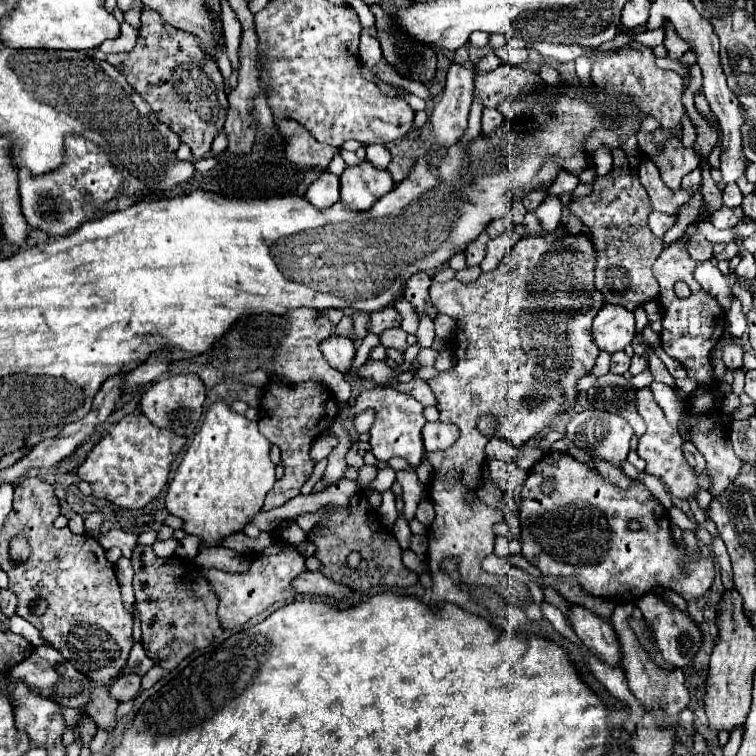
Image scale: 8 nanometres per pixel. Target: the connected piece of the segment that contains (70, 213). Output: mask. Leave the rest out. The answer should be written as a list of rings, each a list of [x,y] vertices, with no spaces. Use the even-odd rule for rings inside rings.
[[[82,136],[66,138],[66,162],[62,162],[54,174],[44,174],[42,178],[30,178],[30,170],[18,170],[18,174],[24,218],[32,228],[46,232],[50,238],[66,236],[98,214],[114,210],[116,200],[124,196],[124,178],[114,170],[110,158]]]

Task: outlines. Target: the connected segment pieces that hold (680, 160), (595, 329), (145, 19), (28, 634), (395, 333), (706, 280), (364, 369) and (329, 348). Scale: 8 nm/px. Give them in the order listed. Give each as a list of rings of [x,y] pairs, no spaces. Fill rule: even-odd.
[[[636,134],[640,150],[658,166],[666,186],[680,190],[680,180],[700,166],[700,156],[694,148],[684,148],[680,140],[670,138],[662,150],[656,148],[652,134]]]
[[[602,306],[592,322],[592,340],[600,352],[620,352],[634,338],[634,312],[622,306]]]
[[[154,10],[142,12],[140,36],[132,52],[108,54],[106,62],[120,70],[130,86],[152,106],[158,122],[174,130],[184,144],[190,146],[196,160],[210,154],[212,140],[224,130],[228,114],[228,98],[224,94],[224,78],[214,58],[202,54],[198,38],[164,24]]]
[[[12,616],[12,618],[10,618],[10,630],[12,630],[14,634],[26,638],[28,642],[32,642],[32,646],[42,646],[42,644],[46,644],[46,642],[42,640],[42,636],[38,634],[38,630],[36,630],[30,622],[26,622],[24,618],[20,618],[20,616]]]
[[[390,328],[390,330],[382,332],[380,334],[380,344],[386,346],[386,348],[396,348],[400,352],[406,350],[406,338],[404,338],[400,328]]]
[[[704,262],[704,264],[698,264],[696,270],[694,270],[694,278],[698,280],[698,284],[708,292],[708,294],[714,294],[714,298],[724,306],[724,308],[730,308],[730,302],[732,302],[732,292],[730,292],[730,286],[734,282],[738,282],[738,278],[734,276],[734,272],[730,270],[730,276],[722,276],[720,270],[714,266],[714,262]]]
[[[370,360],[358,368],[360,378],[370,378],[376,384],[384,384],[392,374],[394,374],[394,370],[386,362],[378,362],[378,360]]]
[[[330,336],[326,338],[322,344],[320,344],[320,350],[324,354],[324,360],[340,370],[340,372],[346,372],[350,366],[352,366],[352,360],[354,360],[354,342],[350,338],[344,338],[344,336]]]

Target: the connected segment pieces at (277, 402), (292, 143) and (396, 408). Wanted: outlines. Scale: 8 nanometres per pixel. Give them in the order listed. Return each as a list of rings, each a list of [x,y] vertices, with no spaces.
[[[278,378],[268,380],[268,384],[262,388],[260,406],[258,406],[258,420],[260,420],[258,426],[260,432],[280,448],[282,466],[284,466],[284,476],[268,492],[262,510],[272,510],[286,504],[290,498],[300,494],[302,484],[310,478],[316,466],[316,462],[310,458],[310,446],[314,442],[314,436],[318,438],[322,432],[326,432],[338,416],[336,398],[330,390],[328,392],[326,390],[328,388],[320,380],[288,384]]]
[[[282,120],[280,132],[288,138],[286,158],[296,166],[324,170],[330,164],[332,156],[338,152],[338,148],[320,144],[304,126],[294,120]]]
[[[370,388],[364,390],[356,402],[356,406],[368,406],[374,408],[376,418],[374,424],[370,428],[370,446],[372,446],[372,454],[376,456],[376,460],[390,460],[392,456],[400,456],[404,458],[408,464],[420,464],[422,456],[424,456],[424,442],[422,442],[422,426],[426,422],[422,410],[424,406],[410,394],[402,394],[394,388]]]

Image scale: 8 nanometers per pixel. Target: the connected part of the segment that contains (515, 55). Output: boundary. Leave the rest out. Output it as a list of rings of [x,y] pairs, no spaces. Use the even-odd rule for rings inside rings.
[[[508,46],[496,50],[496,54],[498,54],[498,58],[500,58],[504,64],[510,64],[510,66],[516,66],[516,64],[520,64],[522,60],[528,58],[528,52],[526,52],[526,50],[516,50],[516,48],[508,48]]]

